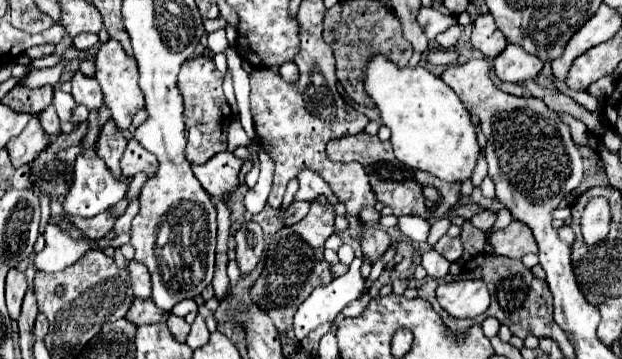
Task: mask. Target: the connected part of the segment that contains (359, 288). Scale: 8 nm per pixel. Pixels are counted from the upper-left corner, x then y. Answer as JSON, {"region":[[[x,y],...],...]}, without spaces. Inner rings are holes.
{"region":[[[355,258],[349,272],[335,278],[331,284],[317,288],[297,310],[293,330],[299,340],[303,340],[311,330],[325,322],[333,322],[337,314],[363,292],[363,276],[359,272],[361,258]]]}

